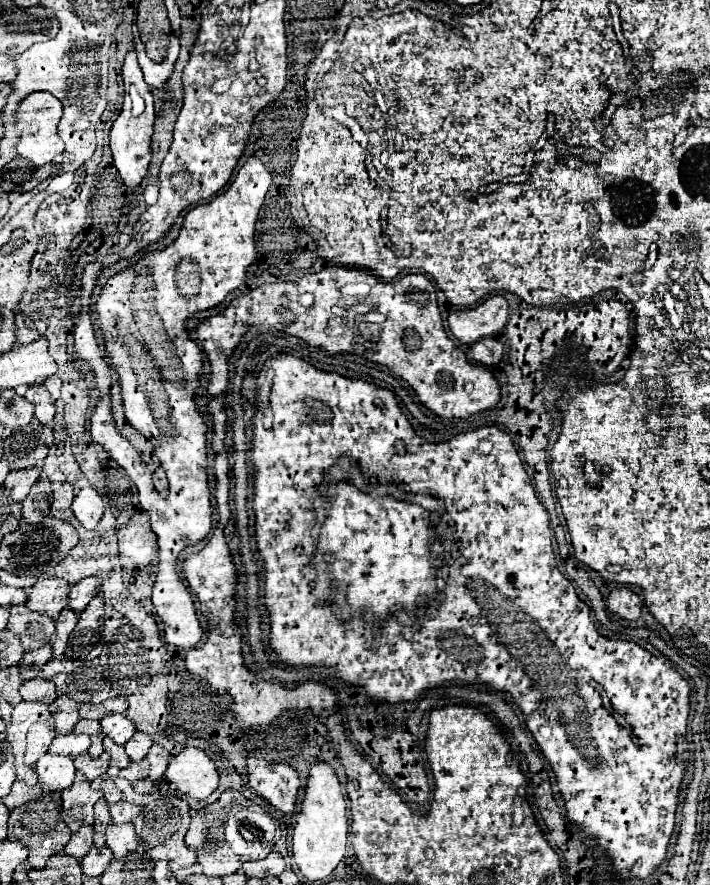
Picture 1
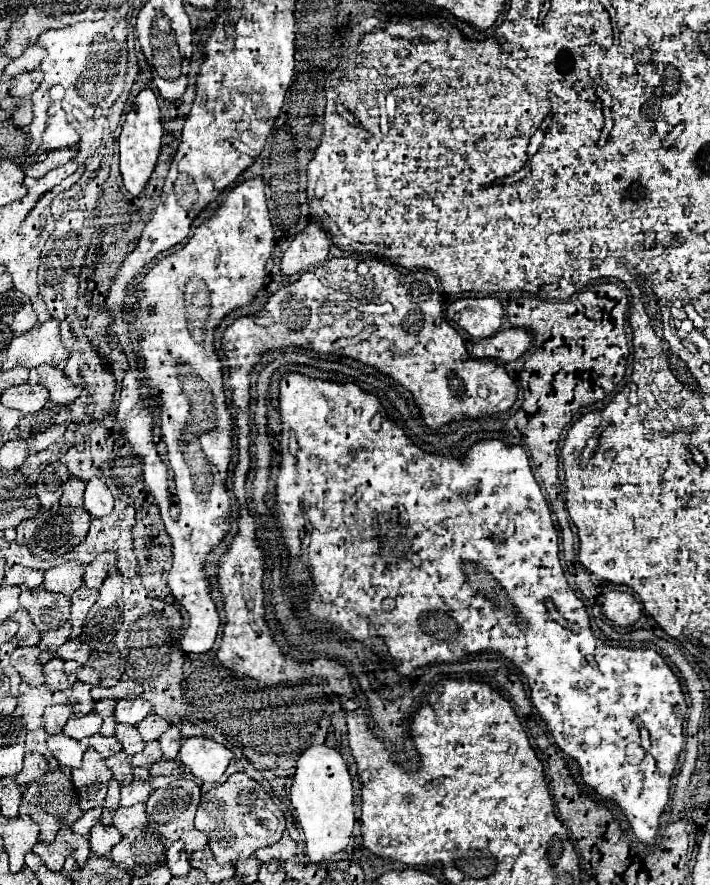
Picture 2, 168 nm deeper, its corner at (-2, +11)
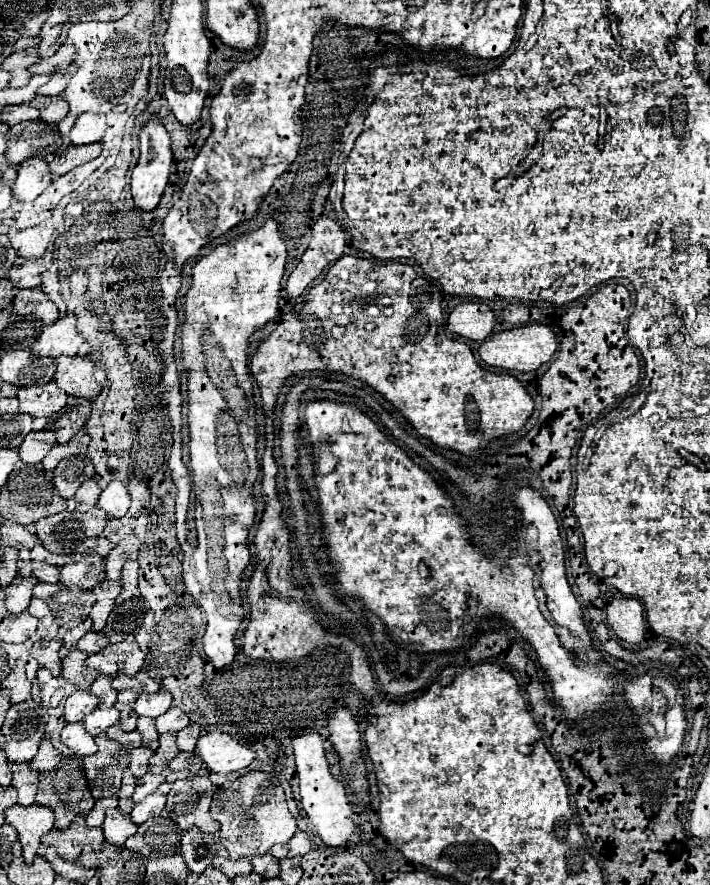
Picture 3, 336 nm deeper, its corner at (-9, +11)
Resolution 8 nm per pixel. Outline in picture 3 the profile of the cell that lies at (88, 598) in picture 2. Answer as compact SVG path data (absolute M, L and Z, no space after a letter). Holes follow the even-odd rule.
M107 580L101 582L101 584L97 584L91 590L95 594L95 598L97 598L95 606L91 608L91 614L89 614L89 618L93 620L93 626L91 626L93 632L103 630L103 626L107 622L107 616L109 616L109 612L113 608L113 602L119 596L119 590L121 590L119 582L107 582Z

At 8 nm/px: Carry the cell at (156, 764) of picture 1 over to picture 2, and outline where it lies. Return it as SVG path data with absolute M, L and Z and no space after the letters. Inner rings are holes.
M172 726L168 732L164 732L160 736L160 746L162 746L162 752L164 752L164 758L166 760L174 760L178 756L178 750L180 750L180 730L176 726Z

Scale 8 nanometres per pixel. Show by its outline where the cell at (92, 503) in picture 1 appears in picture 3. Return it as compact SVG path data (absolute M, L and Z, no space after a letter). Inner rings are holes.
M117 480L109 482L107 488L101 492L97 506L103 508L109 518L121 518L129 508L129 492L125 484Z

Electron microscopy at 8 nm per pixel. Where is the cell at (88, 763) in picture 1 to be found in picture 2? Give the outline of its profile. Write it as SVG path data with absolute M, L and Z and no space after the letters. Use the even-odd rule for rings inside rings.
M94 734L90 738L90 746L94 746L102 754L102 758L110 758L112 754L122 750L122 744L116 738L106 738L102 734Z

